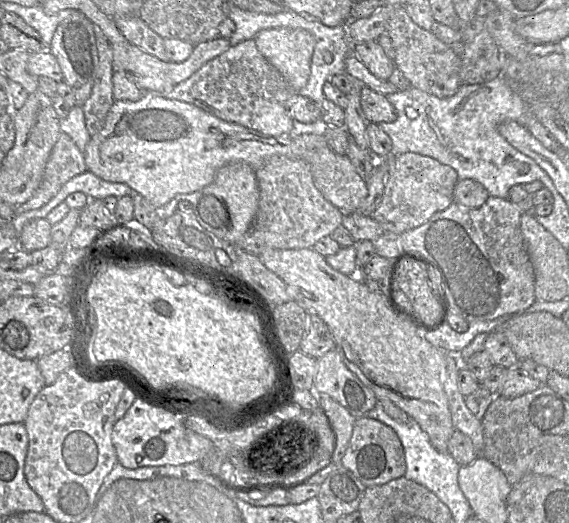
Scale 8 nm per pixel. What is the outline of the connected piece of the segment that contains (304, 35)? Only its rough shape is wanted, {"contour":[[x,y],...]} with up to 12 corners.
{"contour":[[274,28],[253,38],[298,93],[308,82],[315,37]]}

